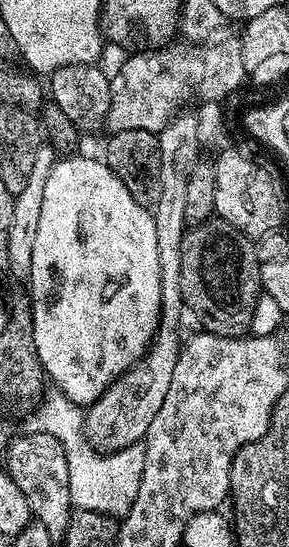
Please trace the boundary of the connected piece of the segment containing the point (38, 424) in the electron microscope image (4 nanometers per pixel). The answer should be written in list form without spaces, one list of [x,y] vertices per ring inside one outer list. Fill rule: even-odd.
[[[47,390],[44,391],[38,407],[26,417],[28,420],[25,428],[27,432],[44,432],[61,442],[69,468],[69,482],[65,486],[76,509],[84,508],[122,518],[133,506],[137,490],[141,490],[141,474],[145,470],[143,444],[137,443],[106,454],[97,452],[87,441],[83,426],[84,415],[84,409],[74,404],[64,392]]]

